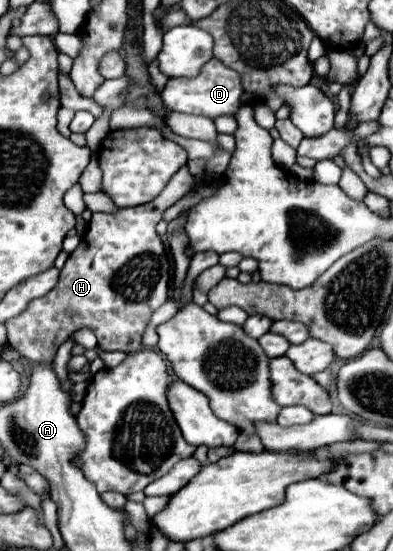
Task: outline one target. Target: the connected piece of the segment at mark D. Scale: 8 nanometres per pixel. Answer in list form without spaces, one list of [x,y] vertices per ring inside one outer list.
[[[211,59],[201,69],[201,75],[197,75],[197,79],[169,79],[161,91],[161,99],[171,111],[205,115],[209,119],[215,119],[219,115],[235,115],[239,107],[245,105],[241,101],[241,93],[243,93],[243,87],[241,87],[239,73],[225,67],[219,59]]]

